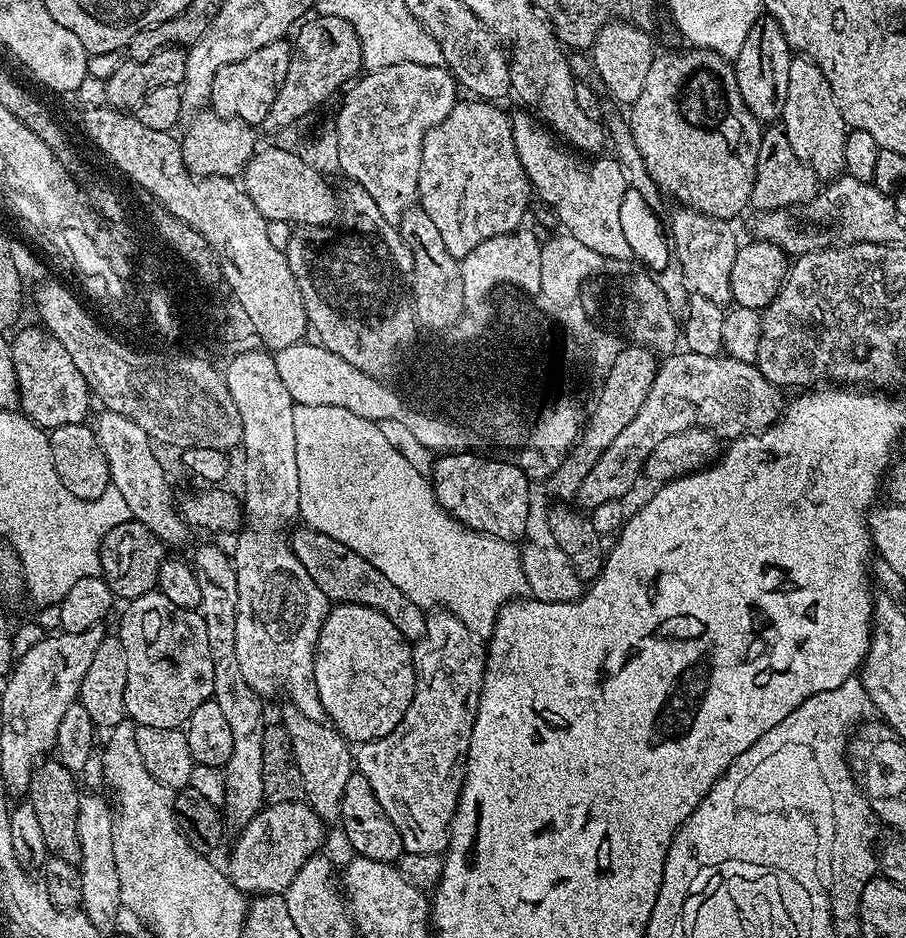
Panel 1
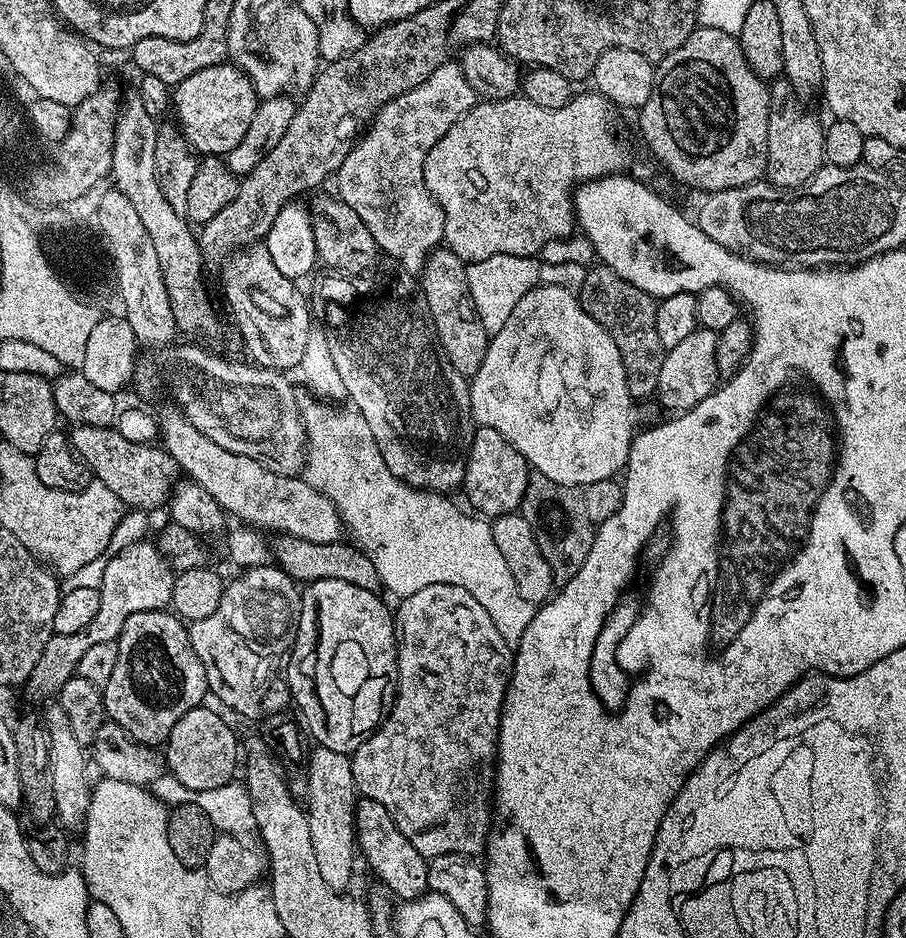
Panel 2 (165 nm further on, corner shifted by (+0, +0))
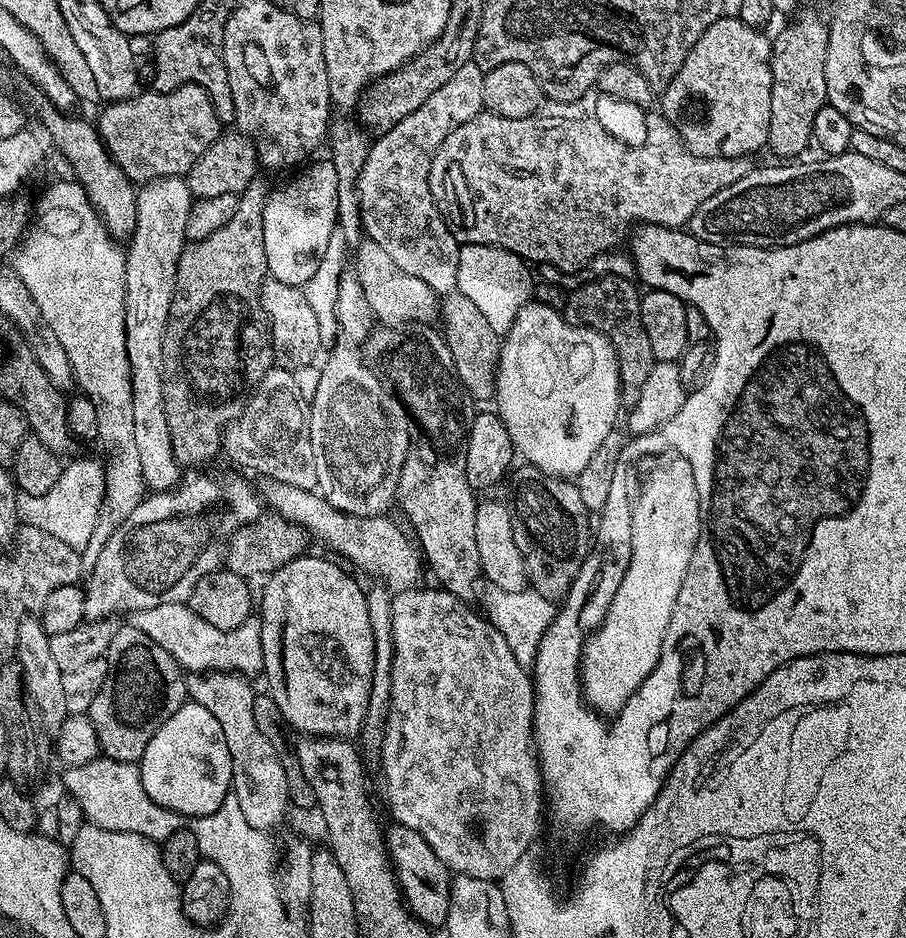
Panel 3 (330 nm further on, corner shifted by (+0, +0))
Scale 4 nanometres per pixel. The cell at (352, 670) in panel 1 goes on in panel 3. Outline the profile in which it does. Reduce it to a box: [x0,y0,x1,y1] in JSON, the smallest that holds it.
[258,554,374,738]

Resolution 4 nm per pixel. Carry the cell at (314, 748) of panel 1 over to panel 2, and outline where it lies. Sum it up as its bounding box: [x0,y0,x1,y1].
[306,747,358,893]

